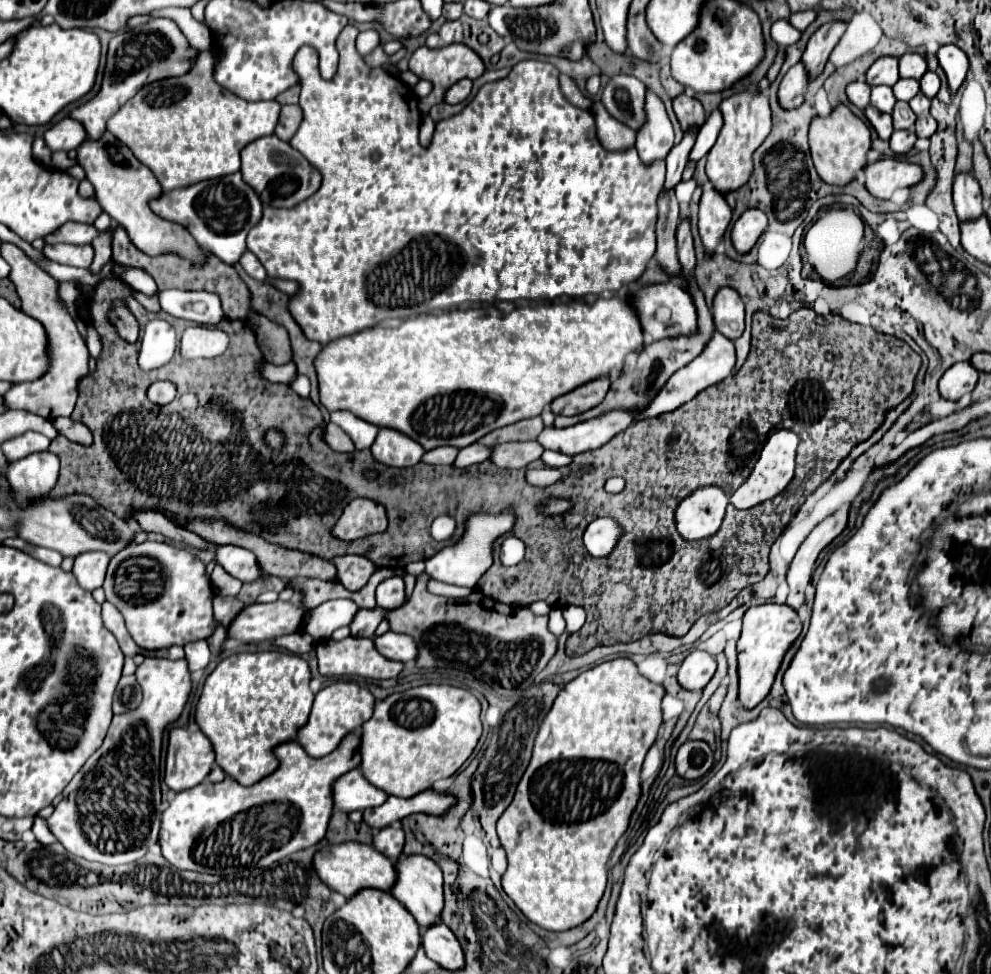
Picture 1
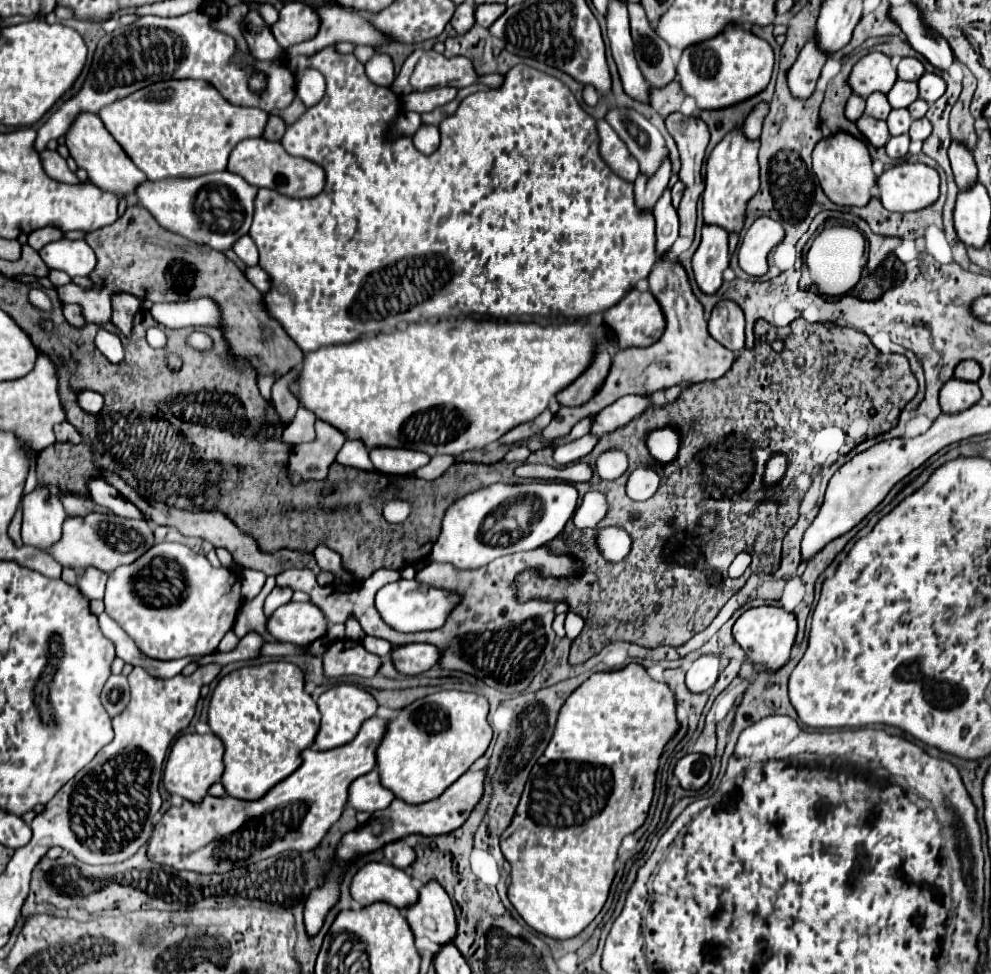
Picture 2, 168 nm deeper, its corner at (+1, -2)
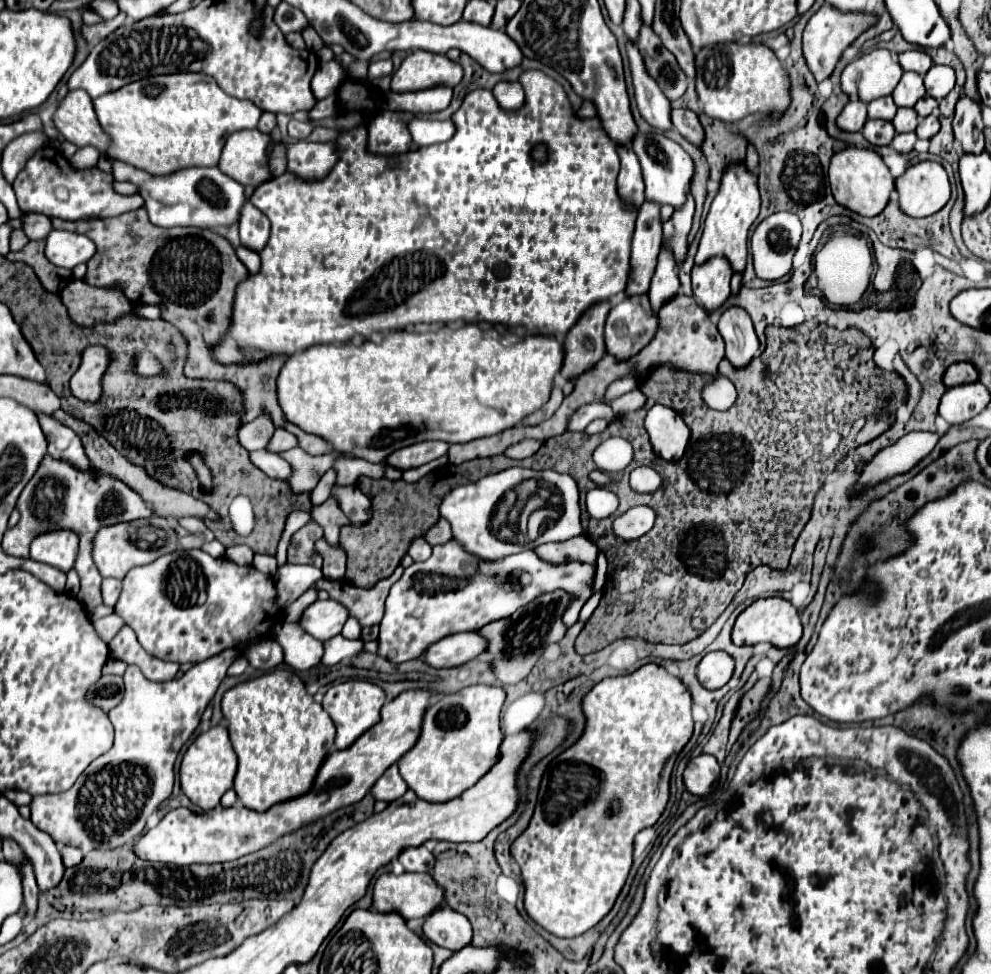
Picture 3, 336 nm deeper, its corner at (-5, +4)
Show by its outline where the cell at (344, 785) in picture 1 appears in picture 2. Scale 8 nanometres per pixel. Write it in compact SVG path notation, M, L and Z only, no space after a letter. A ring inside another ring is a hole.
M377 769L371 773L355 779L349 787L349 805L357 811L379 811L389 807L389 803L395 799L395 795L381 785Z

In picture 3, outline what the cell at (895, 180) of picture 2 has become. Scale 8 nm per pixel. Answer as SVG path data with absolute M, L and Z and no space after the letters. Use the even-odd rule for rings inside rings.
M919 161L895 179L899 207L909 217L927 217L939 211L951 195L949 177L941 163Z

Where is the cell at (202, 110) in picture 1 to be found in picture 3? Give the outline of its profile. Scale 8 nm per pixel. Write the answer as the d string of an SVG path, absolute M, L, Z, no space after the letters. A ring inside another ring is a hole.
M173 73L147 77L119 91L107 93L93 101L101 127L111 135L113 143L109 147L109 157L131 163L153 175L167 175L183 167L215 167L219 163L225 139L241 129L257 127L263 111L251 101L239 101L227 95L213 77L203 73Z

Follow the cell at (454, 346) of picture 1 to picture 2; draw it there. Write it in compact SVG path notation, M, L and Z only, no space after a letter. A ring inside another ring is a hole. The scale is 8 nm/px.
M465 319L461 323L457 323L457 327L453 327L453 323L449 321L439 321L435 325L431 323L413 323L409 325L405 331L395 331L395 333L379 333L373 339L359 339L353 343L343 343L343 345L331 345L331 347L321 347L317 351L311 351L303 357L303 365L299 369L299 377L297 381L293 381L291 385L291 393L297 397L297 401L315 413L317 419L321 421L329 421L329 425L337 425L337 429L341 429L347 439L357 439L363 441L367 449L373 447L403 447L403 449L415 449L415 451L423 451L431 457L435 455L453 455L457 457L459 453L467 451L467 449L483 449L489 443L501 439L509 429L533 421L541 411L547 409L549 399L553 395L557 395L561 389L565 389L569 385L569 381L575 381L591 363L593 359L593 351L595 345L599 341L605 341L607 337L607 329L605 325L599 327L589 327L583 325L579 321L567 323L567 325L547 325L541 327L537 323L499 323L499 321L471 321Z

